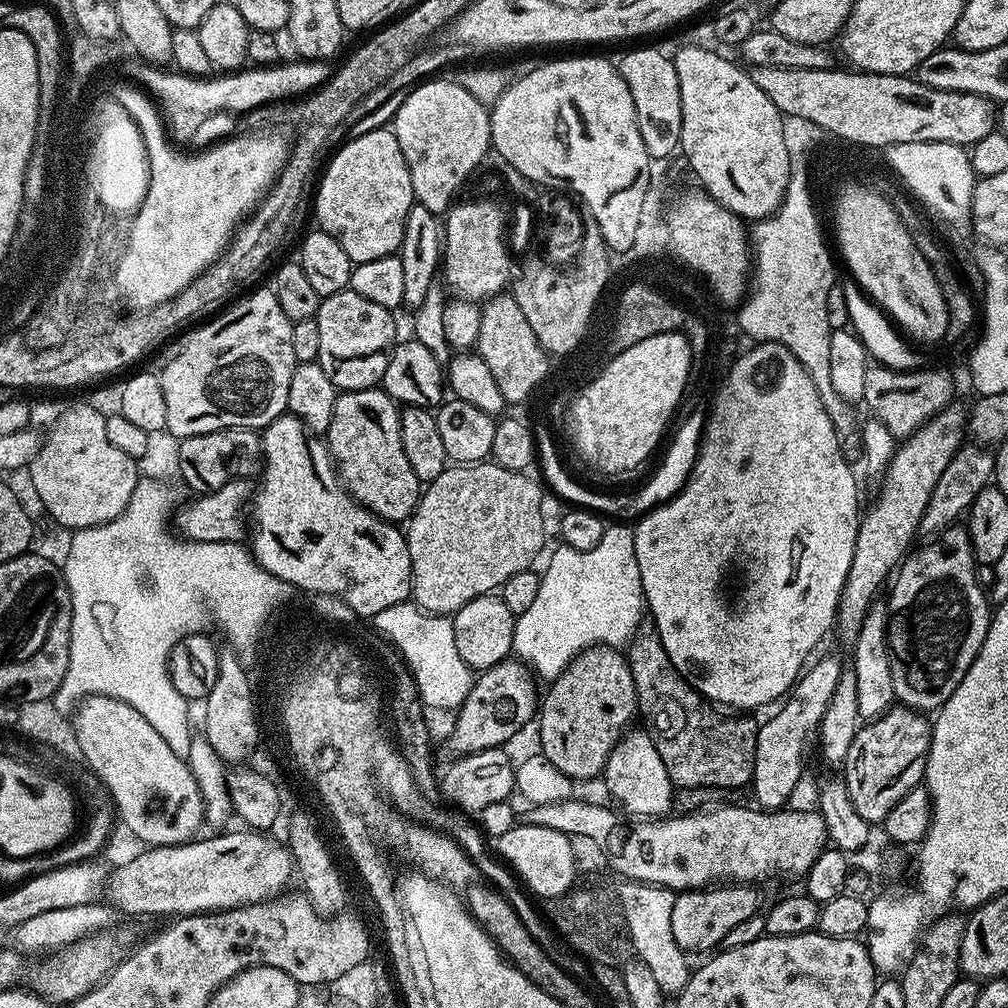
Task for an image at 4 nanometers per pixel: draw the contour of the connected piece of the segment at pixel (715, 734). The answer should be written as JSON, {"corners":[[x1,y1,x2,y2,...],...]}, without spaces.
{"corners":[[641,631,631,641,627,649,630,674,634,678,636,706,639,715,644,716,643,727,654,742,658,754,662,754,662,762,666,762,666,770,670,774,673,785,677,789,705,790,704,788,740,788,752,779,754,754,756,753,757,721,727,720,719,716,717,709,705,700,699,692,695,692,684,681,682,673,670,662,662,642,656,637,655,631]]}

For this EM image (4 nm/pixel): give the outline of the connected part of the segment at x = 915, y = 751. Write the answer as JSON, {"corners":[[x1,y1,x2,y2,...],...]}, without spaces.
{"corners":[[901,704,861,725,844,763,844,781,855,812,869,825,883,823,901,798,921,785,931,741,931,721]]}

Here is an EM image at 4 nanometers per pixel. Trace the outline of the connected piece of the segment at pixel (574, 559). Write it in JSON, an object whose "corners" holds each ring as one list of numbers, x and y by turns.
{"corners":[[609,523,602,534,602,542,598,542,594,550,574,550,563,546,557,549,549,558,548,565,542,568,534,603,526,609,526,614,516,617,512,643,515,659,527,665,533,673,536,671,544,682,557,680,572,659,589,648,607,646,623,649,637,635,640,619,646,616,642,578,638,574,638,554,634,554,634,531,629,525,627,528,624,524]]}

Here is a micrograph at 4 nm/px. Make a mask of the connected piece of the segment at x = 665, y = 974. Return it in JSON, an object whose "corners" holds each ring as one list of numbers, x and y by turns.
{"corners":[[621,881,616,893,618,908,622,910,628,934,634,948,635,957,640,959,653,973,660,990,668,998,680,996,686,988,692,973,688,966,687,955,681,951,674,940,671,915,677,893,670,888,653,884,642,884,636,881]]}

